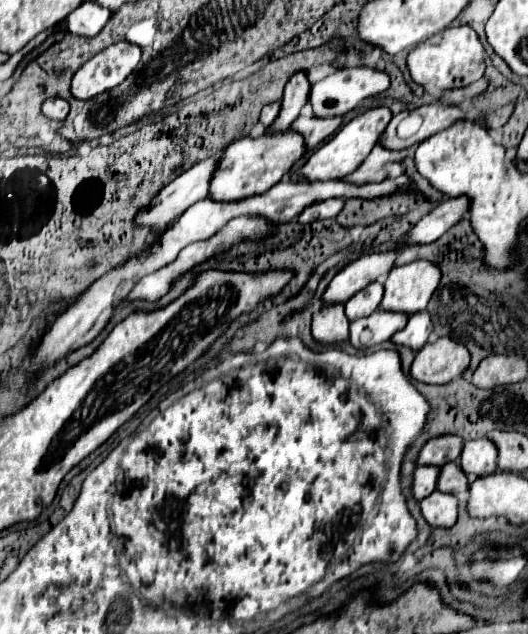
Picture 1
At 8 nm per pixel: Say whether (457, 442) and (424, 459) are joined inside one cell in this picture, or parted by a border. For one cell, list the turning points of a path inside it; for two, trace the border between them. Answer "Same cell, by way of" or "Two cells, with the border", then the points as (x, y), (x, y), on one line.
Same cell, by way of (427, 452)

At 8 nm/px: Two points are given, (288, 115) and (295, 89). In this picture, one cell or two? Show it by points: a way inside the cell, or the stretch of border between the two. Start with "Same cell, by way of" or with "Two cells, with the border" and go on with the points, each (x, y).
Same cell, by way of (294, 109)

